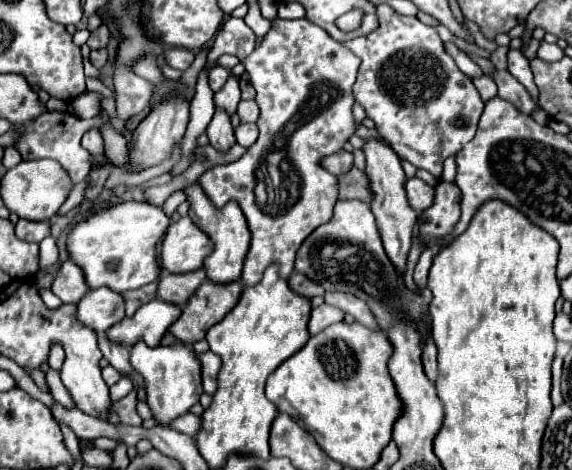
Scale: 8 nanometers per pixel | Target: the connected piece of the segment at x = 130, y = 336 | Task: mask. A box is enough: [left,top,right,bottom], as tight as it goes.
[106,300,180,346]

